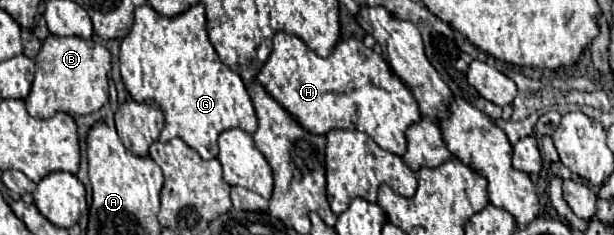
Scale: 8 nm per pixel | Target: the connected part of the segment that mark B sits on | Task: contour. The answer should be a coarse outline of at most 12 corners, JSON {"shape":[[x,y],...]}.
{"shape":[[46,38],[28,114],[82,116],[108,102],[110,52]]}

